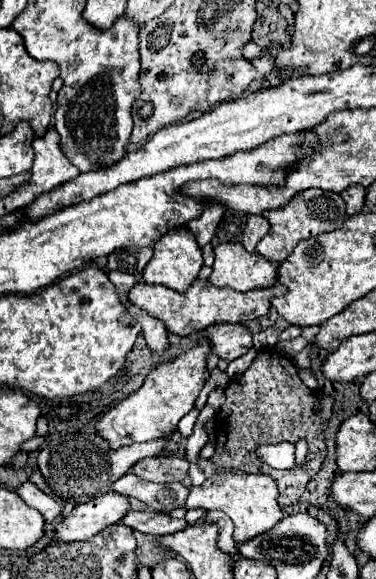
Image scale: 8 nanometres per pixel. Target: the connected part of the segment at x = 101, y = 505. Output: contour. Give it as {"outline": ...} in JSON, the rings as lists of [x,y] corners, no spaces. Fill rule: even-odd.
{"outline":[[[117,492],[101,494],[85,504],[79,504],[71,516],[67,516],[55,530],[55,538],[61,542],[89,540],[107,526],[113,526],[129,512],[129,498]]]}

